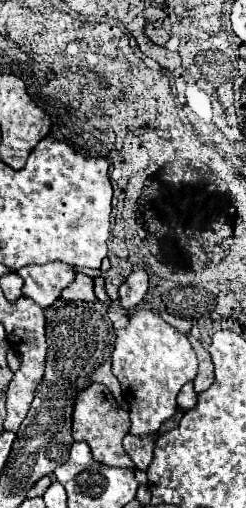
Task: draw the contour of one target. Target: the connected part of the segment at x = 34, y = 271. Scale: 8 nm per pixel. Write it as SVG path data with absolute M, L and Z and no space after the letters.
M50 262L42 266L24 266L18 270L18 276L24 280L22 294L34 300L38 306L50 306L64 286L68 286L74 278L74 270L62 262Z

